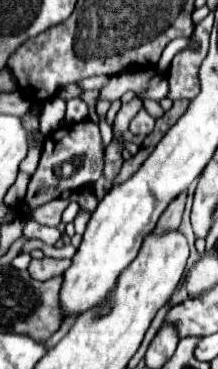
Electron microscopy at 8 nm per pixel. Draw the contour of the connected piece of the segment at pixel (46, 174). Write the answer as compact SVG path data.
M85 117L79 123L59 127L49 137L45 137L39 167L31 177L25 199L21 201L21 213L27 217L27 225L25 225L25 231L23 231L23 235L27 239L39 239L45 245L55 245L59 241L61 233L57 229L53 229L53 227L43 227L43 225L35 223L31 219L31 211L35 207L47 203L47 201L53 201L53 199L61 197L61 193L65 189L75 191L75 189L81 189L81 187L85 187L89 183L95 183L103 173L103 155L105 155L105 145L101 141L99 127L89 117Z

